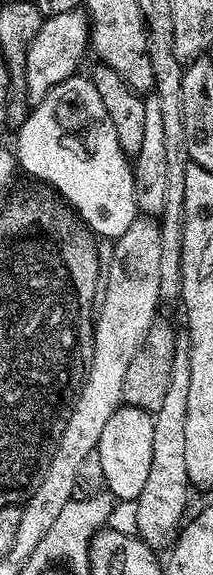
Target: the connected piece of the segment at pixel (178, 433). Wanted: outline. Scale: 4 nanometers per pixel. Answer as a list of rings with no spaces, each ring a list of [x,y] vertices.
[[[185,332],[176,333],[173,368],[169,372],[169,389],[161,408],[153,411],[153,460],[149,460],[149,477],[141,496],[135,499],[134,533],[152,548],[170,547],[180,529],[179,517],[187,508],[187,490],[191,477],[185,468],[185,412],[189,408],[189,376],[191,375],[191,341]]]

